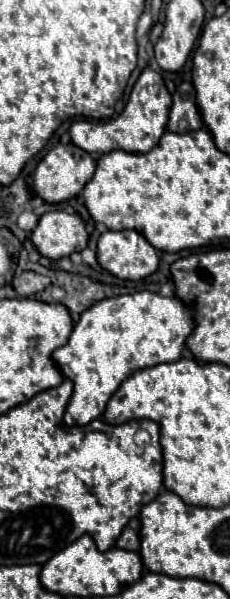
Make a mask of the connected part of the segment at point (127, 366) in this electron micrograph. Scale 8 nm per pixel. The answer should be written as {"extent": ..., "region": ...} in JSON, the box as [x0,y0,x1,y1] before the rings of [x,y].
{"extent":[53,291,193,425],"region":[[[151,291],[109,297],[89,307],[73,327],[69,341],[53,353],[61,373],[75,383],[63,421],[87,425],[103,417],[111,395],[135,371],[181,359],[193,329],[193,307],[187,307],[179,297],[161,297]]]}

